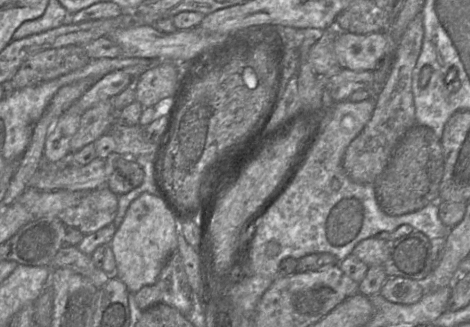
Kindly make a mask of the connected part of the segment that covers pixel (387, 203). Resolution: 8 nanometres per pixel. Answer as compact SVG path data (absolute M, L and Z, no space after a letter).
M416 123L400 140L388 165L374 182L379 207L387 215L399 216L415 212L438 201L443 173L441 139L432 129Z

